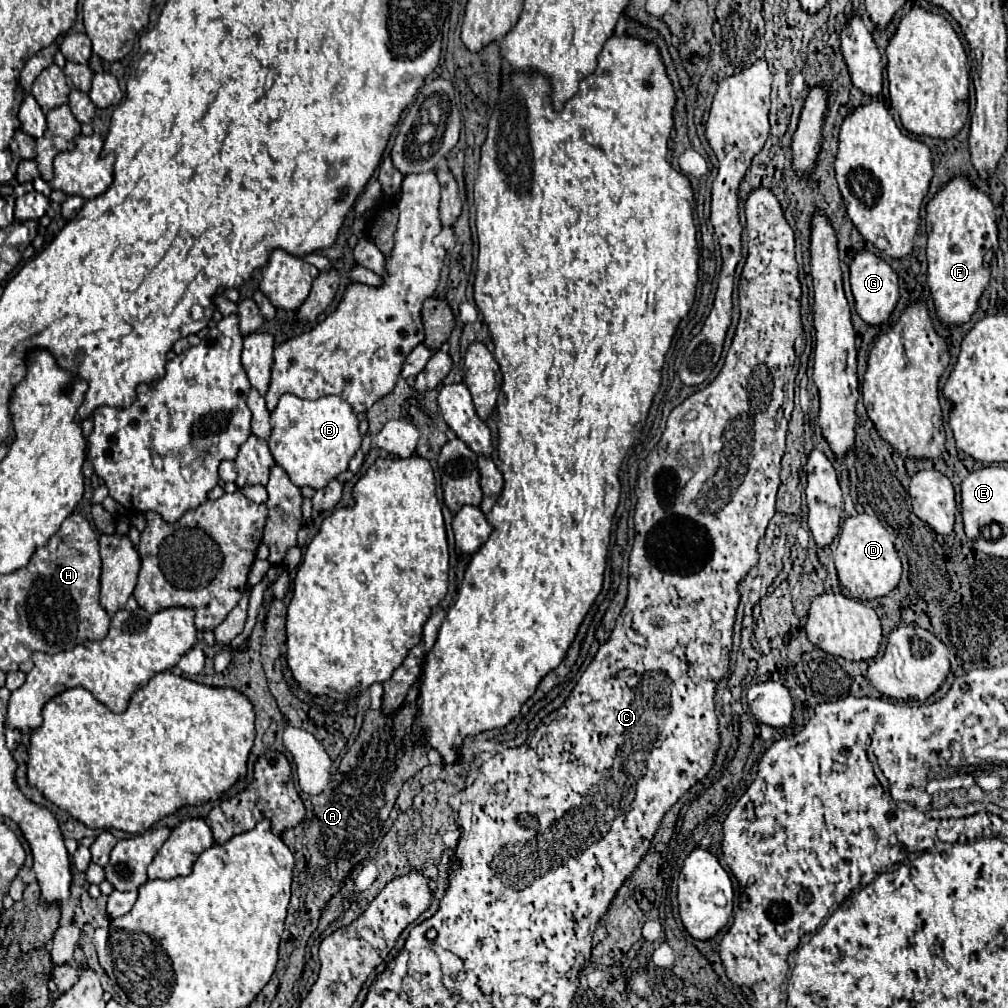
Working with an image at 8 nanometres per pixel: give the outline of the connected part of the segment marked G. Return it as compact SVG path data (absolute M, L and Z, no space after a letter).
M859 251L851 263L851 291L855 297L855 309L859 313L859 317L867 323L867 325L881 325L885 323L899 299L899 279L897 273L877 255L869 253L869 251Z

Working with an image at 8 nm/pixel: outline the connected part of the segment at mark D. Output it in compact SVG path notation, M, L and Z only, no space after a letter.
M859 513L855 517L845 519L839 535L839 545L833 555L839 581L843 587L849 589L851 597L869 601L883 597L897 587L902 575L902 564L895 548L895 541L896 535L889 533L877 517Z

